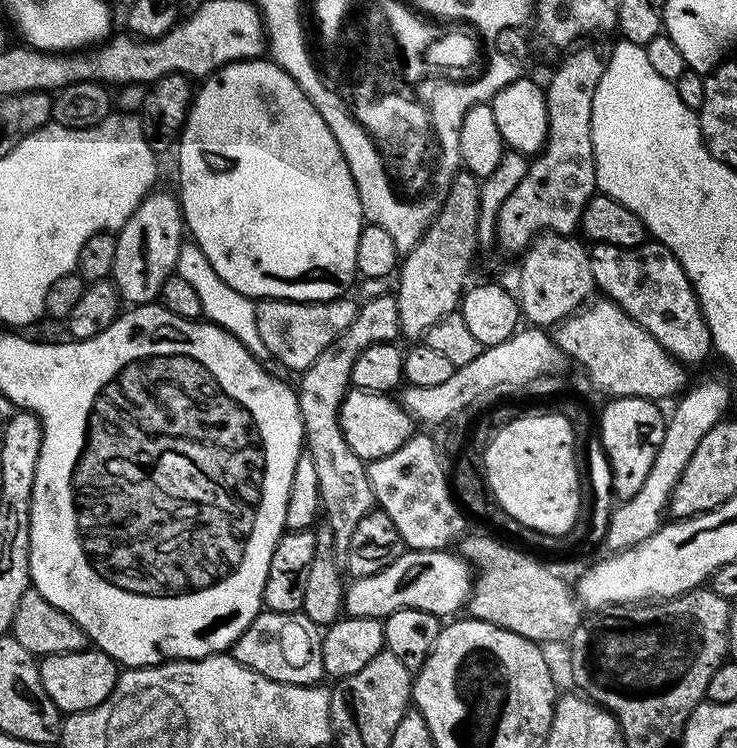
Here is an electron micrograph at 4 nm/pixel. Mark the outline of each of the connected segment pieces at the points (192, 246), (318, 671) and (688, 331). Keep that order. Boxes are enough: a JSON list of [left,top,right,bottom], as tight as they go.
[[178,242,272,362],[230,610,325,686],[590,242,713,366]]

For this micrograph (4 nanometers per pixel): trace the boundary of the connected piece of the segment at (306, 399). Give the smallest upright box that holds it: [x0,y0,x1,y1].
[296,295,400,566]

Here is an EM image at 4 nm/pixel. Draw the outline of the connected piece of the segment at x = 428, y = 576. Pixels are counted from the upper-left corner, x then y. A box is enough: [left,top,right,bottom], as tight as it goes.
[344,548,474,621]

